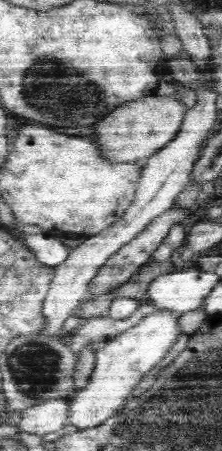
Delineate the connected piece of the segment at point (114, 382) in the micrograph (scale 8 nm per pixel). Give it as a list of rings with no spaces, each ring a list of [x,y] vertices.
[[[159,310],[117,336],[99,343],[89,380],[84,387],[74,389],[67,398],[67,426],[83,431],[100,426],[116,416],[139,384],[140,378],[160,361],[179,333],[182,332],[179,331],[177,314]]]

